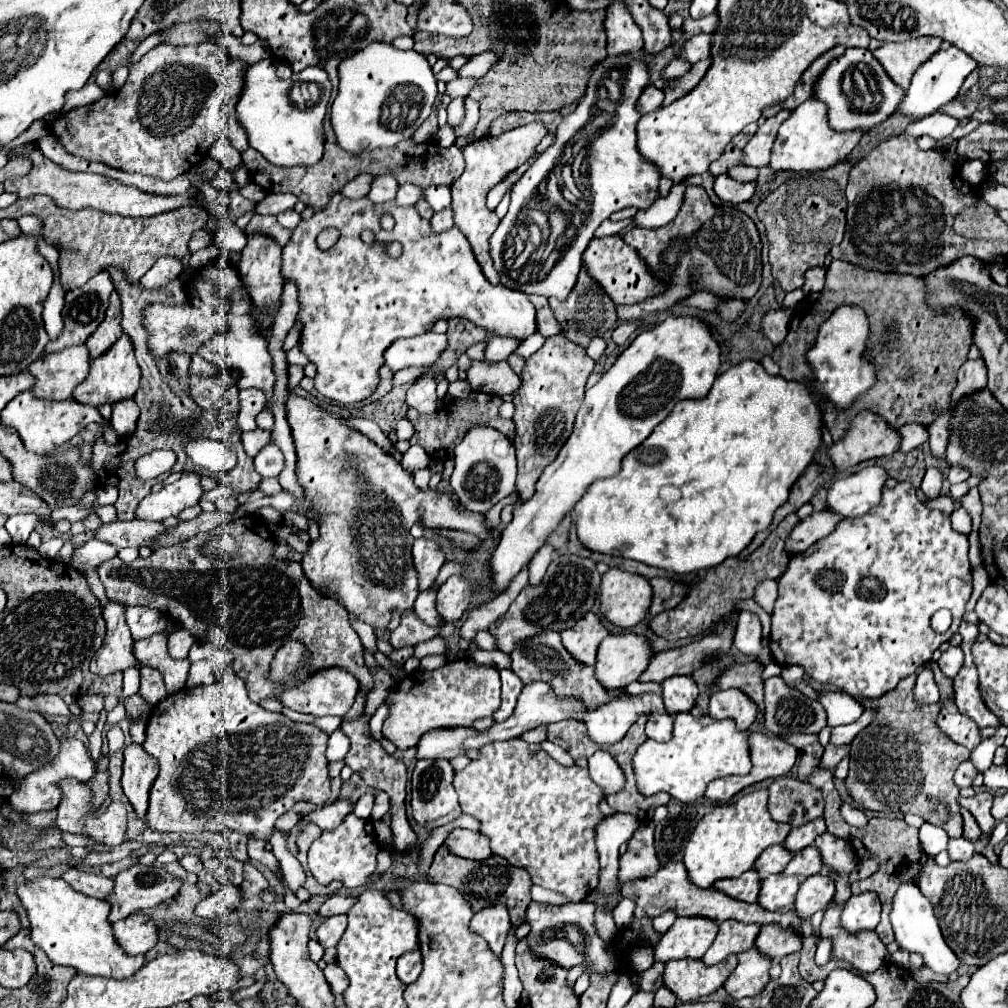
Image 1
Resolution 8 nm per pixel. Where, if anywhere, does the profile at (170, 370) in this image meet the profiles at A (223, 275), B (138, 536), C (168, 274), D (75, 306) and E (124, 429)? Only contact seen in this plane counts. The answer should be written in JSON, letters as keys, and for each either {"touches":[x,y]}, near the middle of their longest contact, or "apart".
{"A":{"touches":[146,331]},"B":{"touches":[126,520]},"C":{"touches":[157,289]},"D":{"touches":[111,279]},"E":{"touches":[137,420]}}

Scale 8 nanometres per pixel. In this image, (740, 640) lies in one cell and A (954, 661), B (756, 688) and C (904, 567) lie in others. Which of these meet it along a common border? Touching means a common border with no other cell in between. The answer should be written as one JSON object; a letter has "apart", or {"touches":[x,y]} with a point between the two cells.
{"A":"apart","B":{"touches":[759,661]},"C":{"touches":[770,652]}}

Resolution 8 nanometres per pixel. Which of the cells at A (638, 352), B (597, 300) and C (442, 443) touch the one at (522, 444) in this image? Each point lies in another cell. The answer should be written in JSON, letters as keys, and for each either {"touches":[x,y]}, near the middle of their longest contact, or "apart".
{"A":{"touches":[559,450]},"B":{"touches":[573,342]},"C":{"touches":[514,424]}}

